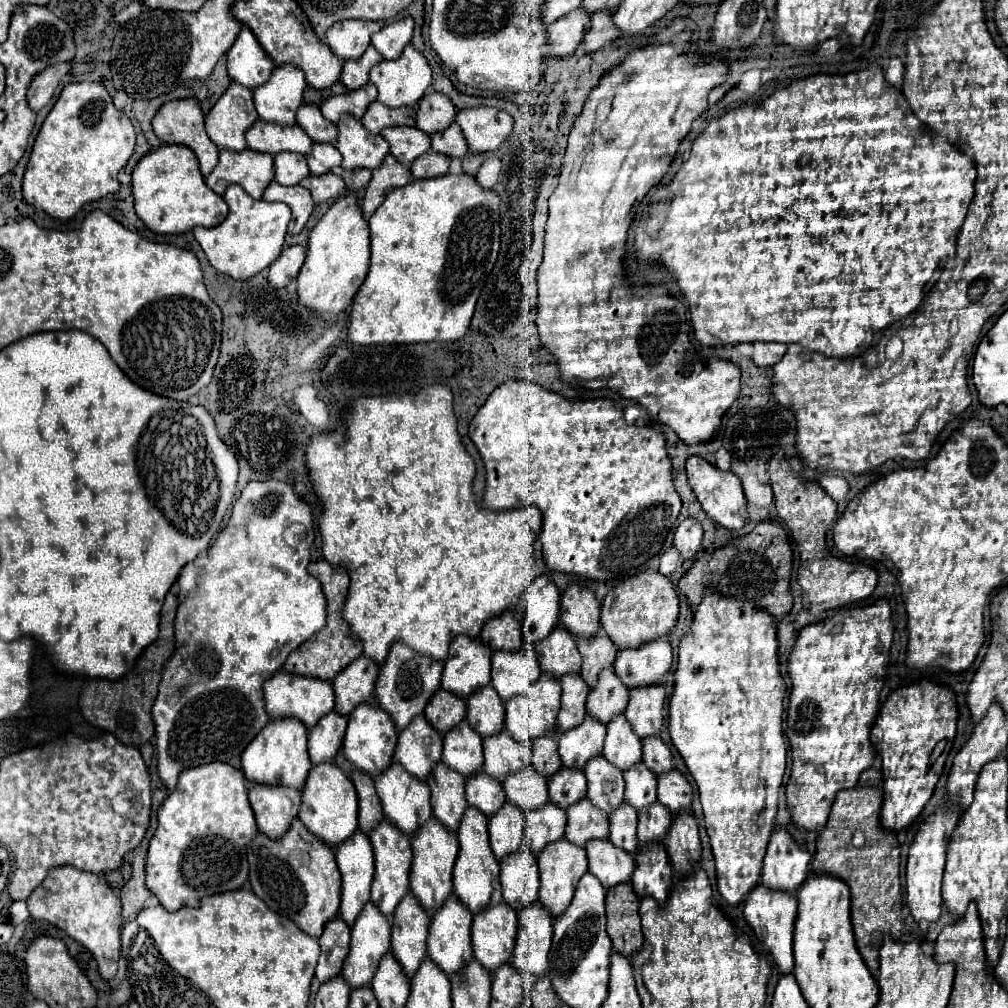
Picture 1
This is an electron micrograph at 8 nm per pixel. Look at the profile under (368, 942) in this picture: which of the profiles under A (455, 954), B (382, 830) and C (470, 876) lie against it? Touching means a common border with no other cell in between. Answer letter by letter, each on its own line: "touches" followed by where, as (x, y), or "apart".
A: apart
B: touches (380, 909)
C: apart

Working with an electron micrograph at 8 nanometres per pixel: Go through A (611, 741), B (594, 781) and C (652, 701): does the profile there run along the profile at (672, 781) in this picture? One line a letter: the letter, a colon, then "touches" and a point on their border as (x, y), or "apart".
A: apart
B: apart
C: apart

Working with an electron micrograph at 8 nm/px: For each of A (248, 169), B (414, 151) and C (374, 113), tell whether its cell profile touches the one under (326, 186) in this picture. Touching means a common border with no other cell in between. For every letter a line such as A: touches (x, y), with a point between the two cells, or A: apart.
A: apart
B: apart
C: apart

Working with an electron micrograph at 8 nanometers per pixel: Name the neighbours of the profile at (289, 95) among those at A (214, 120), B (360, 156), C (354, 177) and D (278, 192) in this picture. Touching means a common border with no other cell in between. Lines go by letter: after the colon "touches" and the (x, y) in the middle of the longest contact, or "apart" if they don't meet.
A: touches (254, 105)
B: apart
C: apart
D: apart

